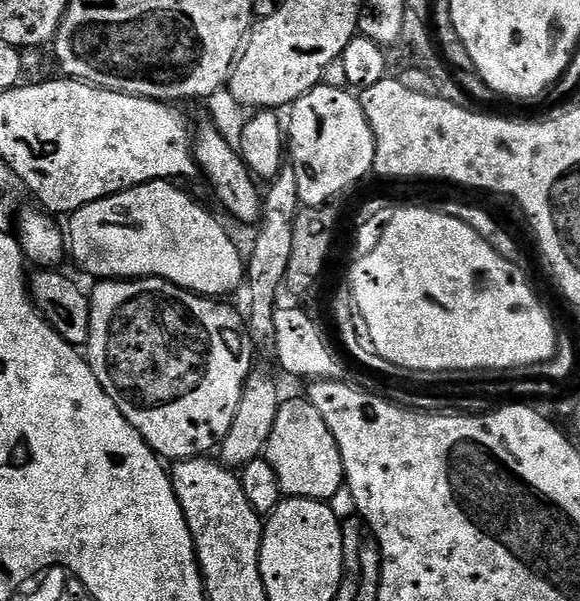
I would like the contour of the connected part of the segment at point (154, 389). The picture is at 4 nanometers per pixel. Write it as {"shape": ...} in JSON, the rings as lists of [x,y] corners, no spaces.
{"shape":[[[107,279],[96,284],[98,287],[91,291],[89,304],[91,305],[91,333],[87,344],[87,358],[99,385],[115,401],[119,413],[127,417],[134,429],[144,437],[146,443],[157,452],[165,461],[180,461],[182,459],[196,459],[218,446],[231,429],[235,419],[236,410],[239,409],[241,393],[245,387],[245,381],[250,372],[254,370],[253,355],[255,348],[253,340],[249,337],[246,320],[237,311],[228,307],[228,302],[218,301],[213,297],[196,295],[194,291],[188,291],[177,287],[167,279]]]}

